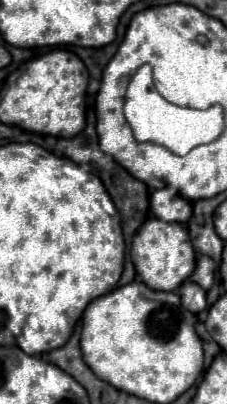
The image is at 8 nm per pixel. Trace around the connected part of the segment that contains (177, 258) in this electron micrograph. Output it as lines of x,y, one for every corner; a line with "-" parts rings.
156,217
148,219
136,233
132,241
132,261
138,277
156,291
176,291
194,271
196,253
190,245
188,231
178,223
158,221

